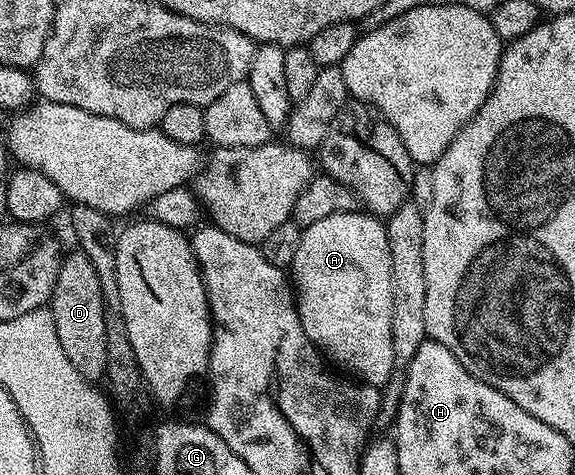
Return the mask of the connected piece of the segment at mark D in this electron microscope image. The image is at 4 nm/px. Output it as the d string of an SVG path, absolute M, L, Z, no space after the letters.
M73 249L60 260L58 281L54 285L50 310L54 317L54 329L62 345L62 353L70 357L70 365L89 381L105 378L106 321L104 320L101 282L97 270L84 251Z

